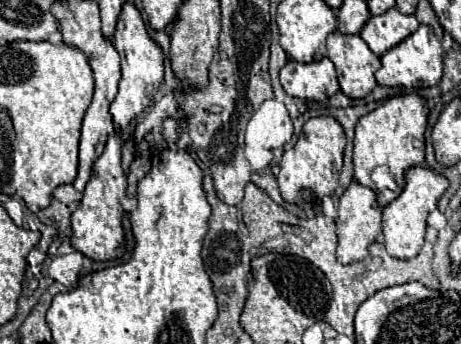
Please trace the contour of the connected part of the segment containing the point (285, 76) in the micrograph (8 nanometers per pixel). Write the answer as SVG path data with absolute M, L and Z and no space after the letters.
M329 57L311 63L287 61L281 69L281 85L291 97L303 101L325 101L339 91L335 65Z

